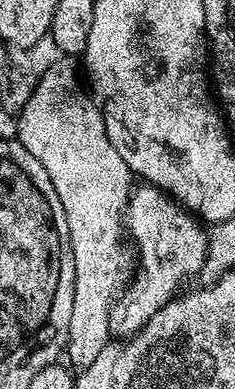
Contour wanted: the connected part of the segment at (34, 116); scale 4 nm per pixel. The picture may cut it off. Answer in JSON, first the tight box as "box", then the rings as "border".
{"box":[18,58,134,371],"border":[[[61,58],[38,81],[34,94],[18,115],[19,142],[42,162],[46,174],[50,174],[70,230],[74,254],[74,314],[70,314],[67,349],[59,351],[54,362],[68,371],[90,366],[109,343],[108,316],[130,276],[128,256],[120,239],[126,236],[126,209],[134,184],[131,170],[122,162],[122,154],[108,141],[97,101],[87,91],[79,92],[76,68],[72,64],[75,63],[71,59]]]}

